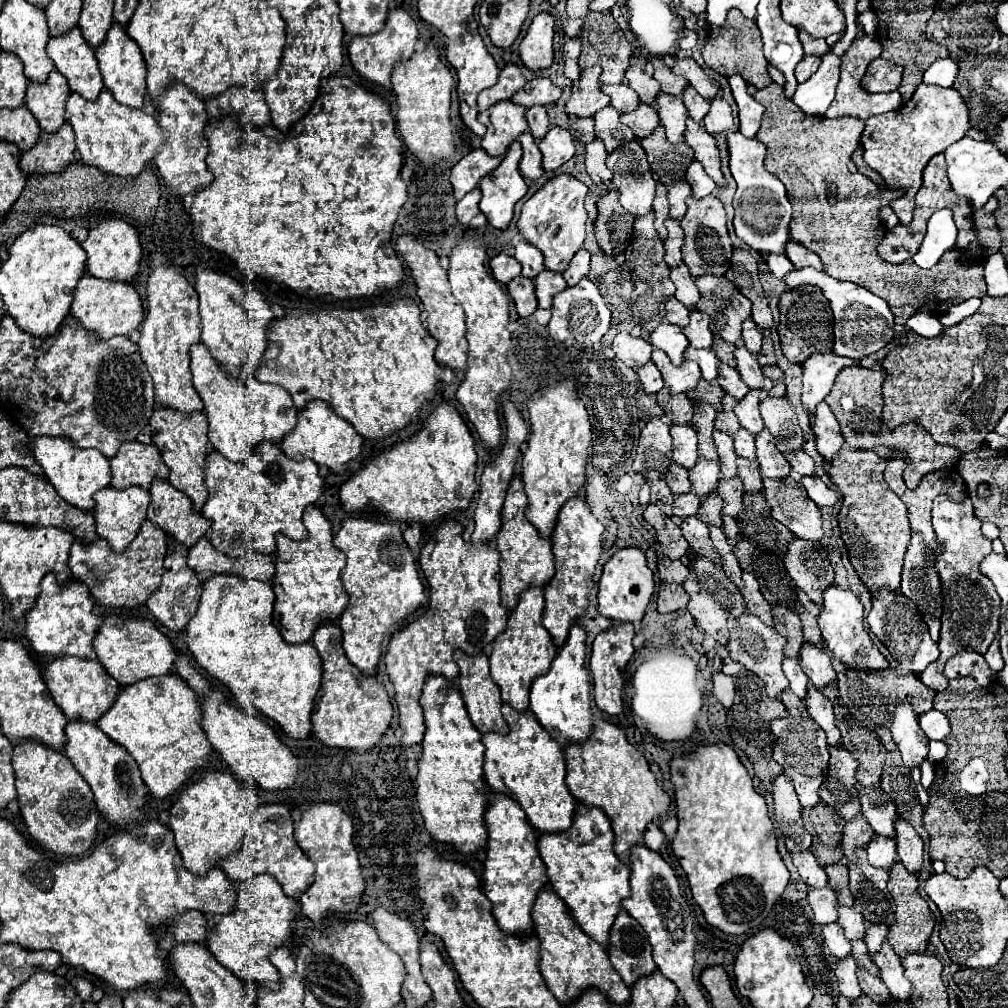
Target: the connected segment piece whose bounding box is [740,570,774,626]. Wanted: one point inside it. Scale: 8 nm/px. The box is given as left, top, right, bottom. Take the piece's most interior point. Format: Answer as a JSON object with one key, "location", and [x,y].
{"location":[754,600]}

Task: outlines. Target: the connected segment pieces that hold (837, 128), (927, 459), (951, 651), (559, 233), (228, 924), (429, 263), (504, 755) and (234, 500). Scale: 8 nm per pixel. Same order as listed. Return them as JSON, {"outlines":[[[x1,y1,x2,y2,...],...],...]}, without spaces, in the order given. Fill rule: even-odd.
{"outlines":[[[774,82,758,90,754,98,766,108,762,126,756,134,756,138,768,148,764,168,786,186,788,200,794,208,790,236,820,256,826,274,836,280,854,282,884,298,896,324,906,324,906,320,922,306,930,308,932,314,942,316,948,308,964,302,966,298,986,294,982,264,964,264,954,250,948,250,934,270,922,270,912,260,904,264,890,264,878,256,876,244,884,236,878,208,890,204,890,200,902,196,902,192,880,190,872,180,858,174,850,156,860,146,864,122,850,116,834,120,804,116,804,112,784,96,782,86],[828,180,838,186,836,206,830,206,826,200]],[[846,366,838,374,834,388,826,396,826,402,840,422,844,440,852,448,872,450,886,460,890,460,890,458,906,460,908,468,904,470,904,482,910,484,910,488,916,488,928,472,938,470,946,464,956,464,958,458,960,458,960,452,952,446,936,444,930,433,917,423,901,425,894,430,890,430,882,424,882,394,880,394,880,388,882,388,884,378,886,378,884,370,868,370,868,368,860,368,860,366]],[[940,494,934,500,932,508,932,524,936,538,944,544,940,558,936,560,936,570,942,578,942,596,944,596,944,614,938,648,940,655,922,674,920,680,928,688,940,692,948,686,948,678,944,676,944,664,948,658,962,650,976,650,978,654,986,654,988,646,998,634,998,616,1000,616,1000,596,994,590,994,584,986,576,980,574,978,564,992,550,992,542,982,534,982,522,974,516,974,508,970,498,958,504,952,502,950,496]],[[560,174,548,180,532,198,528,198,522,206,522,214,518,220,518,230,522,238,536,246,544,254,544,264,552,272,564,272,578,250,582,250,586,236,586,184,576,180,574,176]],[[260,874,246,884,236,884,236,910,228,916,206,914,208,920,208,950,214,958,242,980,262,984,270,990,282,988,280,974,270,962,272,950,284,946,294,932,294,906,296,900,282,892,282,886,268,874]],[[400,236,396,242,398,252,402,254,404,262,412,270,412,276,418,286,418,296,428,312,428,330,438,340,436,348,436,362,440,366,448,366,454,372,466,370,466,358,468,358,468,342,466,342,466,326,464,326,464,312,458,300,450,292,450,284,446,278,444,268,440,266,440,258,426,246,422,246,414,236]],[[502,704,502,714,510,732,506,736,482,736,482,742,486,746,484,774,488,786,498,794,512,796,522,806,528,822,536,832,558,834,568,830,576,812,576,800,564,784,566,762,562,746,552,740,552,736,538,724,530,710,516,712,510,704]],[[274,442,260,444,246,462,238,464,226,460,218,452,210,452,206,458,204,482,210,500,202,514,212,522,210,542,216,550,232,558,242,558,248,552,274,554,276,534,304,540,308,530,302,524,302,514,320,500,324,488,316,462,290,460]]]}

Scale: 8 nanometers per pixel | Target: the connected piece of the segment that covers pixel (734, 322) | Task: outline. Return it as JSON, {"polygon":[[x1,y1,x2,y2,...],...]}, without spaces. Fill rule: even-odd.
{"polygon":[[706,274,698,276,694,282,700,290,696,310,710,316,710,330,714,334,720,334,726,342,736,344,740,340,742,322,750,318,752,302,724,276]]}

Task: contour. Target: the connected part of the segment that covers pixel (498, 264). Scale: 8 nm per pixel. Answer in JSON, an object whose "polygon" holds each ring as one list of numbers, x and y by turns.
{"polygon":[[500,252,498,256,494,256,490,260,490,270,492,270,492,276,496,278,496,282,508,284,512,278,516,278,520,274,520,262,514,256]]}

